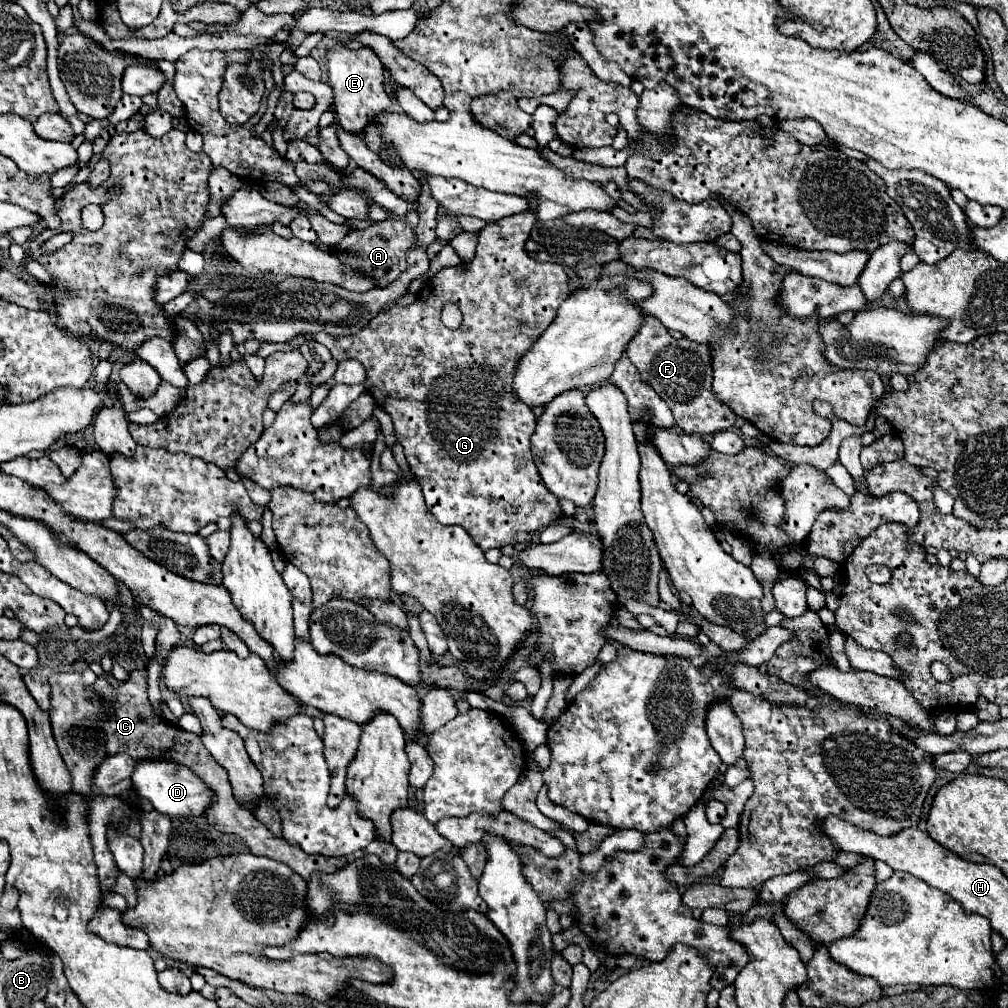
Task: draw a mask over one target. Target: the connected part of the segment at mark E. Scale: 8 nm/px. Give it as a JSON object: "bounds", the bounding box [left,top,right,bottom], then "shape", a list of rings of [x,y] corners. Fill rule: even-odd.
{"bounds":[327,42,391,132],"shape":[[[337,42],[329,52],[327,52],[327,70],[329,70],[329,86],[333,88],[335,102],[333,108],[339,114],[341,126],[349,132],[361,132],[365,130],[365,122],[373,118],[373,114],[389,110],[391,98],[385,92],[385,76],[383,76],[383,64],[379,56],[369,48],[363,46],[359,50],[349,50],[347,44]]]}

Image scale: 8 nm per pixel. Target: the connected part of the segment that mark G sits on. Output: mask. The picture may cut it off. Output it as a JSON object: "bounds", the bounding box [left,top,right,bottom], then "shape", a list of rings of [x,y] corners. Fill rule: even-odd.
{"bounds":[313,196,571,550],"shape":[[[527,196],[525,198],[529,204],[529,210],[513,214],[513,216],[505,216],[495,224],[487,224],[477,240],[477,254],[473,260],[469,262],[461,262],[459,266],[453,268],[441,268],[429,282],[423,284],[423,288],[419,290],[419,296],[413,304],[409,306],[393,306],[387,312],[377,314],[365,328],[361,328],[357,334],[349,334],[349,336],[329,336],[325,332],[317,332],[313,334],[313,338],[321,344],[325,344],[335,360],[347,360],[347,358],[355,358],[359,362],[363,362],[363,366],[367,368],[367,380],[365,380],[365,388],[369,394],[373,394],[373,398],[377,400],[377,404],[387,410],[393,418],[395,424],[395,436],[397,440],[403,444],[405,450],[405,458],[407,464],[411,468],[411,472],[419,478],[421,488],[423,488],[423,496],[427,502],[427,508],[431,510],[431,514],[435,518],[439,518],[441,524],[459,524],[467,530],[467,534],[473,538],[473,542],[481,548],[481,550],[489,550],[489,548],[503,548],[507,544],[515,546],[517,540],[515,536],[519,532],[539,532],[543,528],[547,528],[549,524],[557,522],[559,516],[563,514],[559,498],[555,494],[549,494],[547,486],[541,482],[539,470],[533,462],[533,450],[531,450],[531,436],[535,432],[535,412],[531,410],[531,406],[527,406],[525,402],[519,400],[519,396],[513,392],[513,374],[515,368],[519,364],[519,360],[531,350],[531,346],[535,344],[535,340],[547,330],[547,326],[553,322],[553,318],[557,316],[557,308],[559,304],[571,294],[569,288],[569,276],[565,274],[565,270],[561,268],[561,264],[555,262],[537,262],[533,260],[527,252],[525,252],[525,242],[529,238],[529,232],[537,220],[537,198]],[[445,302],[453,302],[461,308],[463,312],[463,324],[449,332],[449,328],[445,328],[445,324],[441,322],[441,310],[445,306]]]}

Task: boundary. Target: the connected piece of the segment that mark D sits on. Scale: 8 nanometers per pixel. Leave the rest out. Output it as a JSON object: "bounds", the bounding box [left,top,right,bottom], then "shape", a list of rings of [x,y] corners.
{"bounds":[131,760,213,816],"shape":[[[141,760],[137,762],[133,776],[131,776],[133,790],[149,800],[153,808],[165,816],[199,816],[205,812],[209,802],[213,802],[213,796],[209,794],[209,788],[183,764],[177,764],[173,760]]]}

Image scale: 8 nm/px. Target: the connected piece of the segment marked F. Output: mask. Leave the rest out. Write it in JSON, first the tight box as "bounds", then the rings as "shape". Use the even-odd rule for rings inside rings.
{"bounds":[627,316,737,434],"shape":[[[653,316],[645,318],[645,326],[635,334],[627,346],[627,356],[641,374],[641,380],[649,384],[659,396],[665,396],[676,425],[686,434],[715,434],[735,426],[737,414],[721,402],[713,388],[713,352],[707,344],[697,344],[689,338],[675,340],[667,328]]]}

